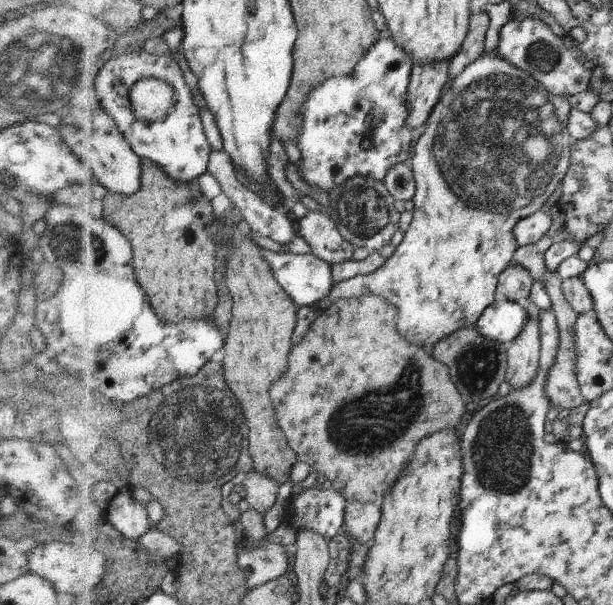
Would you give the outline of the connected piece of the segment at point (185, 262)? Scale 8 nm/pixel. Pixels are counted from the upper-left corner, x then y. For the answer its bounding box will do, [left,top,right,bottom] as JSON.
[98,158,220,323]

